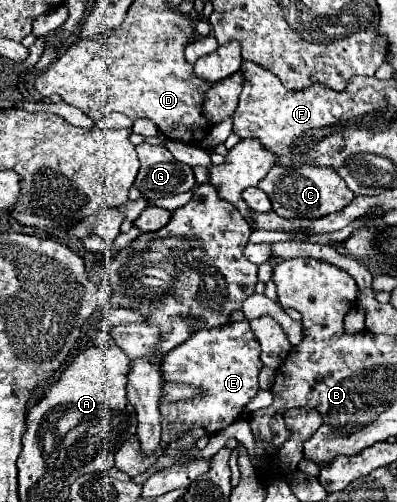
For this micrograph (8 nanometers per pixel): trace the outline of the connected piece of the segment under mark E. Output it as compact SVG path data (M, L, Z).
M248 321L230 323L226 329L200 329L190 337L186 343L178 345L170 353L166 353L162 363L162 377L176 383L190 383L202 389L202 397L194 401L180 401L180 403L160 403L162 413L162 443L160 449L152 455L142 455L138 439L126 441L116 453L116 467L130 477L144 473L150 465L158 461L162 455L176 455L180 451L194 449L196 439L202 435L212 435L228 425L232 425L242 409L256 397L260 391L258 387L258 373L264 367L260 361L260 347L258 341L248 325Z

